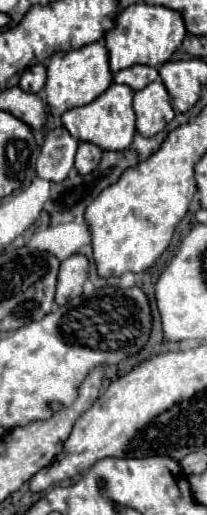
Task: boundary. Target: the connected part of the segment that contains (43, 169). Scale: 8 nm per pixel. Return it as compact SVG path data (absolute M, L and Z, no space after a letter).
M55 128L45 136L45 144L37 158L37 174L49 182L63 182L73 168L79 142L65 128Z

